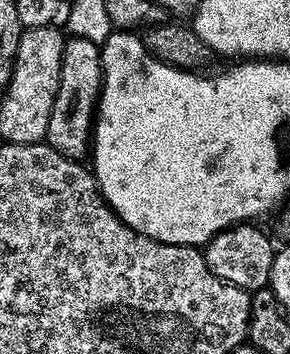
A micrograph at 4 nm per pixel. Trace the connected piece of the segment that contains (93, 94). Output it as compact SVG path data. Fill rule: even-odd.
M69 36L64 43L64 54L60 62L60 86L50 111L47 144L64 157L84 159L89 156L94 132L94 114L100 99L100 87L104 84L104 72L100 66L101 46L89 39Z

